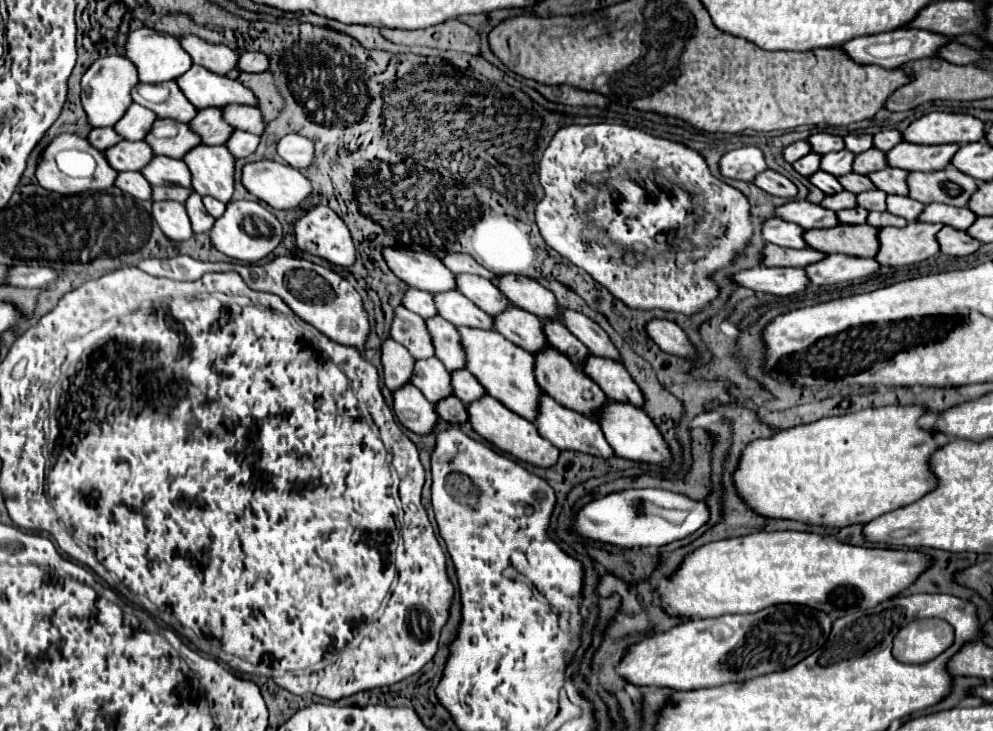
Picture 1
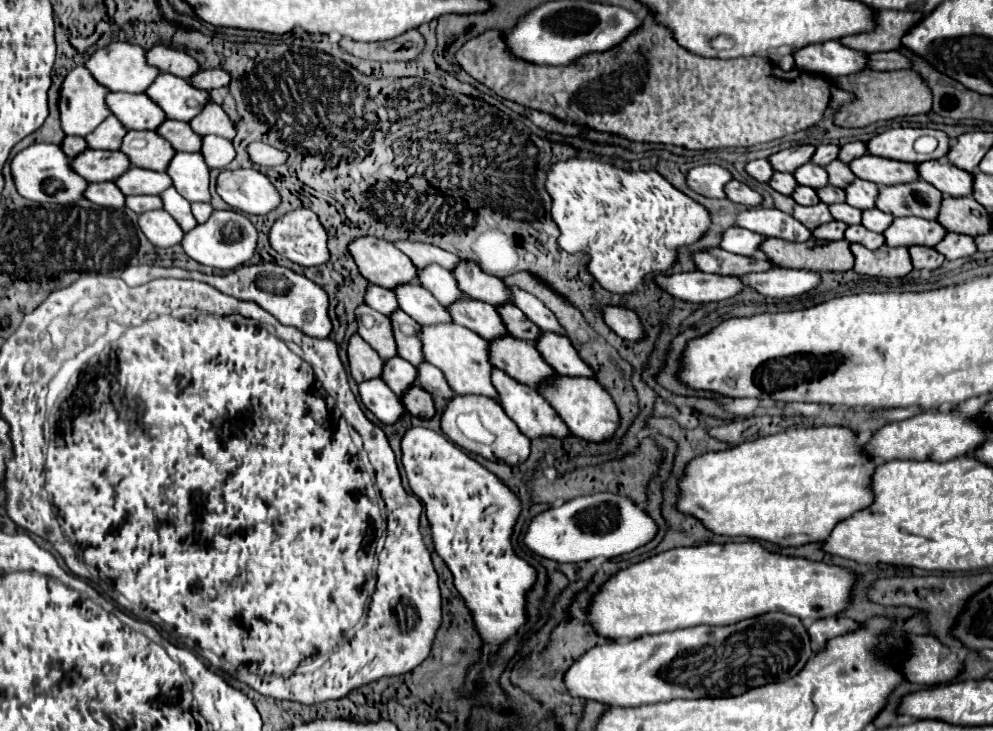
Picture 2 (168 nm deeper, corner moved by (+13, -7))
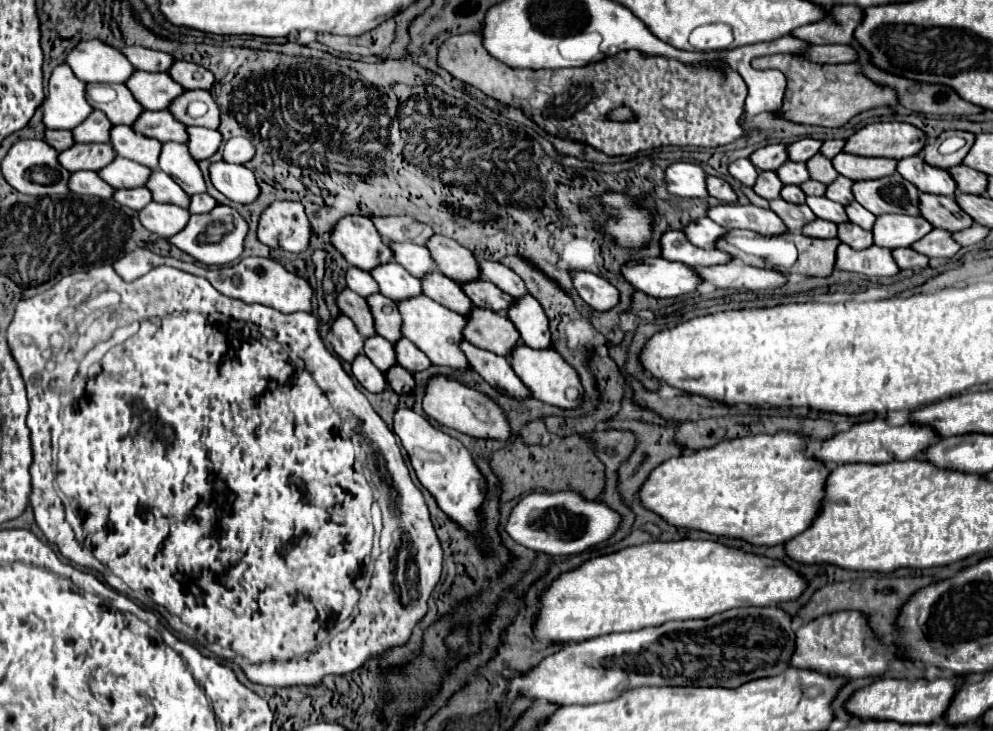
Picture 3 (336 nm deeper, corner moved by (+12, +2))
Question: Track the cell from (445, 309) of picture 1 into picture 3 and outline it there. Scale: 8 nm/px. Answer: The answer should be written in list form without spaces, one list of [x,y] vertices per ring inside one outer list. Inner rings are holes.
[[[395,261],[383,263],[381,267],[373,267],[373,271],[369,273],[377,281],[379,293],[393,301],[421,295],[421,281],[409,275],[405,269],[401,269]]]

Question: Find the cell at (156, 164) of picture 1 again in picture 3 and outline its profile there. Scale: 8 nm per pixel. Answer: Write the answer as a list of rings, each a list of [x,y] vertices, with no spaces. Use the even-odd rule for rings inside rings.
[[[115,157],[109,167],[103,167],[99,171],[99,177],[109,183],[113,189],[133,189],[133,187],[143,187],[149,179],[151,169],[133,163],[123,157]]]

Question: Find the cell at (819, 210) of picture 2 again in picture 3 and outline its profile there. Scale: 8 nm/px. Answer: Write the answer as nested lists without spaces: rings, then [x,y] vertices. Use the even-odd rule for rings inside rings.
[[[781,197],[769,201],[769,209],[775,211],[775,213],[781,217],[781,221],[785,223],[785,227],[789,227],[791,233],[793,233],[793,231],[799,233],[803,225],[807,225],[809,221],[815,219],[813,211],[811,211],[807,205],[793,205],[793,203],[783,201]]]

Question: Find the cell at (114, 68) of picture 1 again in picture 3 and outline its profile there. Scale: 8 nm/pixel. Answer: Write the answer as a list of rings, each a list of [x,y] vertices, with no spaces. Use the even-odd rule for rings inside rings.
[[[57,65],[47,85],[43,125],[47,129],[73,129],[83,123],[91,111],[85,99],[85,83],[81,83],[69,67]]]

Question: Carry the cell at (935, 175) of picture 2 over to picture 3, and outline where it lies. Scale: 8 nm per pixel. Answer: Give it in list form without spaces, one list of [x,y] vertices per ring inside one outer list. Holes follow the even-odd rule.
[[[913,155],[907,159],[901,159],[897,163],[897,173],[913,183],[919,191],[923,193],[933,193],[933,195],[947,195],[953,197],[957,191],[955,181],[945,169],[937,169],[927,165],[921,155]]]

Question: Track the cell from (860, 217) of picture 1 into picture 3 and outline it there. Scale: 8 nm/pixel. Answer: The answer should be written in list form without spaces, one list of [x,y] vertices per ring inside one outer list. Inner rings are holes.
[[[815,219],[815,221],[811,221],[811,223],[807,223],[803,227],[803,233],[807,237],[817,237],[817,239],[837,237],[837,233],[821,233],[821,231],[837,231],[837,225],[835,223],[829,223],[829,221],[823,221],[823,219]]]

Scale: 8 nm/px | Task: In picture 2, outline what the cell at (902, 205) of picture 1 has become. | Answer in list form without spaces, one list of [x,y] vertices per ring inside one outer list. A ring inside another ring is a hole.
[[[870,208],[868,212],[862,212],[862,224],[872,232],[884,232],[888,224],[892,224],[894,216],[888,216],[886,212],[880,212],[878,208]]]

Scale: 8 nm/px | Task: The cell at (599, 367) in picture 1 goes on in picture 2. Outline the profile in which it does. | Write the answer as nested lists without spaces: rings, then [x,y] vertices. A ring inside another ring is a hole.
[[[542,332],[540,340],[536,342],[536,348],[544,356],[544,360],[560,376],[588,376],[588,378],[596,378],[594,368],[578,356],[576,348],[570,344],[568,338],[552,334],[552,332]]]

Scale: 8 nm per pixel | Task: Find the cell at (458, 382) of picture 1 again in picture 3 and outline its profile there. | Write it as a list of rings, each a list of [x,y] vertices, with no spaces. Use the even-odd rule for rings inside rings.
[[[401,339],[401,341],[397,341],[395,345],[393,345],[393,349],[395,349],[395,355],[397,355],[397,363],[401,365],[401,367],[405,367],[409,373],[417,373],[417,371],[423,371],[423,369],[427,369],[431,363],[429,363],[429,359],[427,359],[427,355],[425,353],[421,353],[409,339]]]

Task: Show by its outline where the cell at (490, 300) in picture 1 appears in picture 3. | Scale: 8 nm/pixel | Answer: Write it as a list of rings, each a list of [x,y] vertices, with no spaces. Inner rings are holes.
[[[387,241],[387,247],[391,247],[393,251],[393,259],[405,267],[413,277],[421,279],[427,271],[431,271],[435,267],[429,251],[421,245],[413,245],[413,243],[397,243],[397,241]]]

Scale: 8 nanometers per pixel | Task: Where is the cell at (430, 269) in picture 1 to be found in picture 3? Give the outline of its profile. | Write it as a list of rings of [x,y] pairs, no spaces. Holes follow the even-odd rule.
[[[347,215],[331,231],[331,245],[345,257],[345,261],[363,271],[393,259],[391,249],[383,243],[379,231],[369,217]]]

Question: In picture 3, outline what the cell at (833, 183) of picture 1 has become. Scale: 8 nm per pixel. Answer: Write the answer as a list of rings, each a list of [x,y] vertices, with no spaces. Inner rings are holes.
[[[785,185],[781,189],[781,199],[789,201],[789,203],[795,203],[795,205],[803,205],[805,203],[805,195],[797,185]]]

